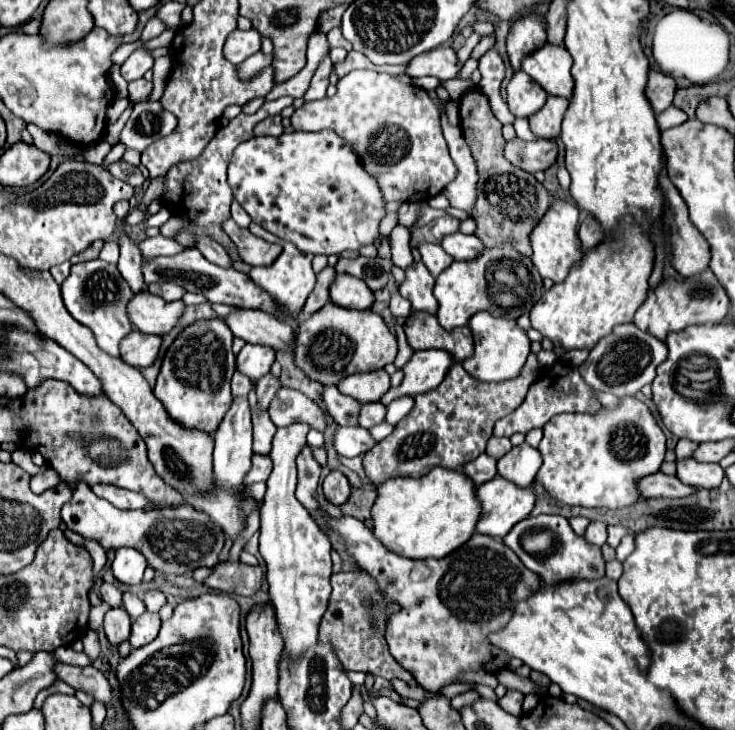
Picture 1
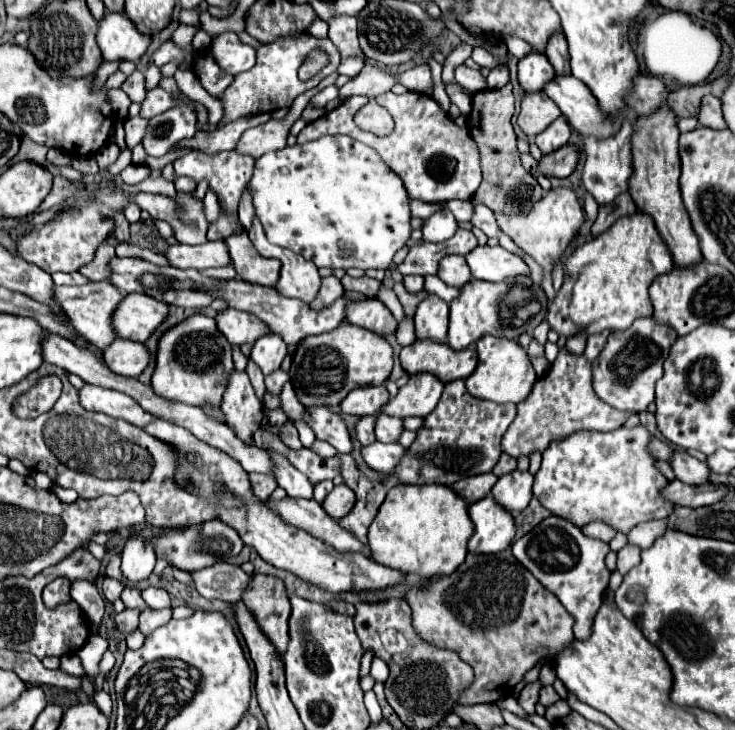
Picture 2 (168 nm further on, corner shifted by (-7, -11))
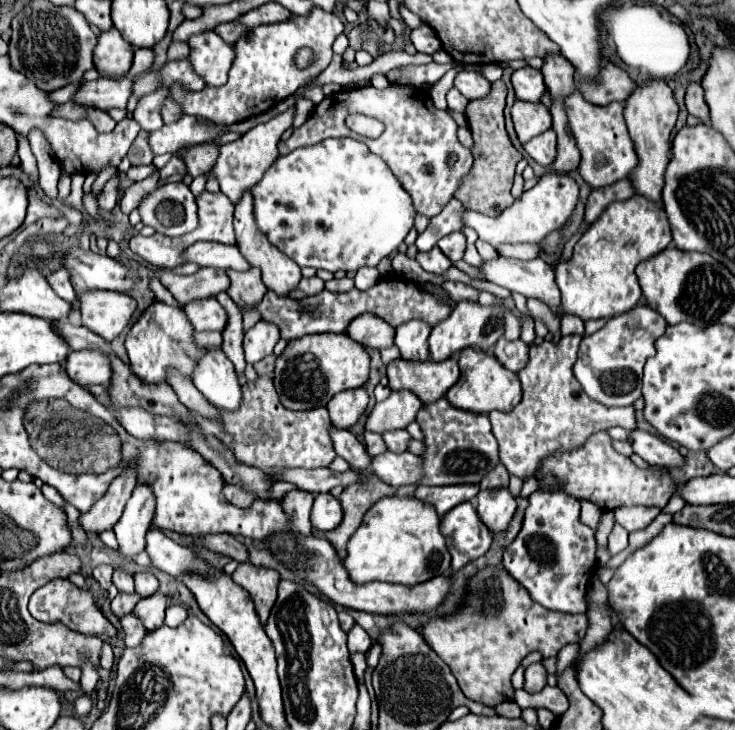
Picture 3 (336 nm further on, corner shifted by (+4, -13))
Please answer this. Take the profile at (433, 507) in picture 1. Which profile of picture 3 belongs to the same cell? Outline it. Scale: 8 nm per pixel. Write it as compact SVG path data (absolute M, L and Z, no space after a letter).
M384 498L378 500L362 520L364 524L348 540L348 554L344 568L356 584L372 580L416 586L434 576L444 574L450 568L450 552L440 534L440 518L430 504L414 498Z

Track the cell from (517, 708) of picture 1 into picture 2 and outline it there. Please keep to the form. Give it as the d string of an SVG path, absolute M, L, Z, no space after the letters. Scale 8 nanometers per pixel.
M535 682L535 684L527 684L521 694L519 694L519 706L527 712L527 714L533 714L535 712L535 704L537 704L537 698L539 698L539 690L541 690L541 684Z

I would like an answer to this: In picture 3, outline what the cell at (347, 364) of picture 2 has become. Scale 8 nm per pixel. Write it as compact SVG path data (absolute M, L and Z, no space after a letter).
M308 334L290 340L286 350L276 360L274 386L280 402L288 410L312 410L326 406L340 390L364 386L368 380L370 356L366 350L352 342L346 334Z

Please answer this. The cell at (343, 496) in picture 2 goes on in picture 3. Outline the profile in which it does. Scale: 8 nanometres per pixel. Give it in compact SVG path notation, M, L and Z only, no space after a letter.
M318 494L312 506L312 526L316 530L328 532L342 522L342 506L332 494Z

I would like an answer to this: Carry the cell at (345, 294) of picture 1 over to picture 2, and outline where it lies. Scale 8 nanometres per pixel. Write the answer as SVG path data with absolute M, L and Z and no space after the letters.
M365 298L353 302L349 300L345 308L345 320L381 336L389 336L397 330L397 322L393 314L377 298Z

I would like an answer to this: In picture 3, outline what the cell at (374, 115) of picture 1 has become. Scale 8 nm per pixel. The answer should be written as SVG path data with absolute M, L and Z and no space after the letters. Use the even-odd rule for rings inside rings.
M390 84L384 90L376 90L374 86L362 86L352 90L340 90L336 94L326 96L312 110L310 118L300 128L296 128L288 140L278 144L278 154L284 156L296 148L312 146L326 138L356 138L364 142L374 154L382 156L382 160L388 164L402 188L412 196L416 212L432 218L442 212L442 208L454 196L460 178L468 174L472 168L472 152L458 142L456 130L458 124L454 122L450 112L438 110L424 88ZM348 114L372 114L384 124L386 132L382 132L378 138L358 136L346 126ZM448 154L458 156L454 166L448 166Z

